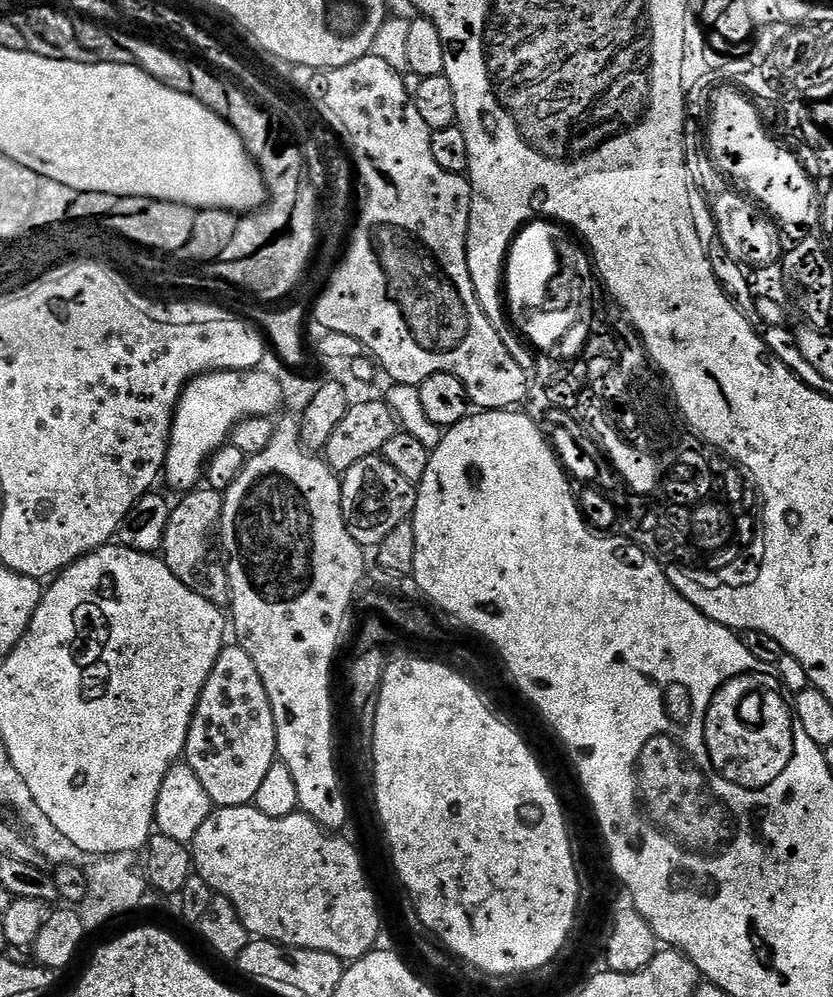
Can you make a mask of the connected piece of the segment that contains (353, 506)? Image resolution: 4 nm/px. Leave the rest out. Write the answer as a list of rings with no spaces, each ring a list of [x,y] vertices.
[[[383,455],[367,456],[362,458],[362,462],[354,462],[350,470],[343,472],[340,482],[342,514],[354,542],[358,542],[361,546],[380,545],[392,530],[408,522],[416,510],[416,490],[417,485],[406,482],[406,478],[402,478],[402,474],[398,474],[398,470],[394,470],[394,466],[390,466],[390,462],[386,462]]]

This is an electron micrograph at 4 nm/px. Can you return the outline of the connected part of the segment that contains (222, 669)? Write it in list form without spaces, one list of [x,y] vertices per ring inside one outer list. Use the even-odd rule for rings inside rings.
[[[225,646],[198,698],[186,738],[183,759],[198,774],[198,782],[210,794],[216,808],[252,804],[270,766],[277,763],[278,738],[274,710],[266,698],[266,686],[250,662],[250,654],[238,646]]]

